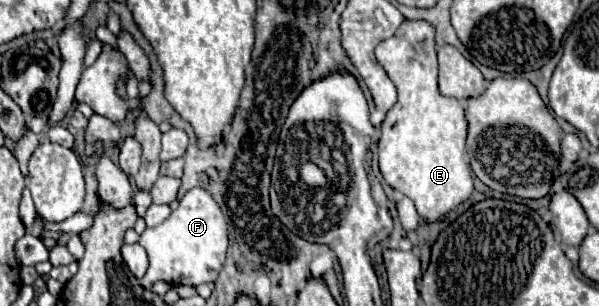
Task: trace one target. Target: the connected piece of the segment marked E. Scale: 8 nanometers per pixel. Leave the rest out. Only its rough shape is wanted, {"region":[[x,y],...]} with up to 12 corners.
{"region":[[404,20],[376,60],[398,90],[384,180],[428,222],[474,190],[466,118],[438,90],[434,26]]}

